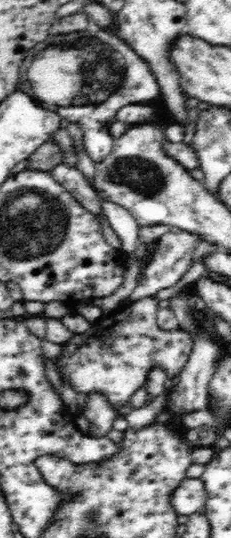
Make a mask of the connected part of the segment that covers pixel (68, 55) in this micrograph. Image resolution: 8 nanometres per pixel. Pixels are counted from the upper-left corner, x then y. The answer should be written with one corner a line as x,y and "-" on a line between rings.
100,28
76,31
71,35
57,35
60,45
49,45
31,59
26,76
19,79
19,91
32,95
47,110
57,112
64,122
78,123
83,132
84,148
91,160
102,162
111,153
114,137
110,128
116,124
117,112
131,104
145,104
145,101
161,98
160,85
149,64
137,55
114,31

